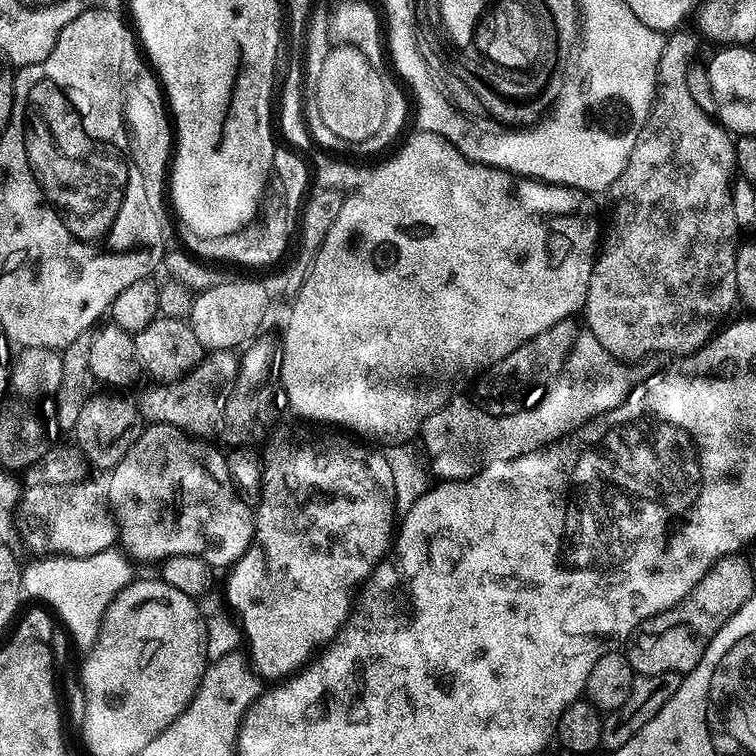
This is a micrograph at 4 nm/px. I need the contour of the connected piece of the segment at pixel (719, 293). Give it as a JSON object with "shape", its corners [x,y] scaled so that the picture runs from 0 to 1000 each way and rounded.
{"shape":[[[894,40],[888,44],[880,52],[878,60],[876,61],[876,77],[870,77],[870,93],[868,94],[868,127],[862,131],[862,144],[860,151],[854,156],[854,161],[849,167],[849,172],[844,177],[844,188],[839,188],[839,198],[833,198],[833,209],[828,214],[828,220],[823,225],[823,230],[817,230],[817,235],[810,242],[808,249],[803,250],[802,261],[804,259],[804,296],[802,291],[802,300],[796,307],[796,316],[791,323],[791,332],[788,336],[788,345],[783,353],[783,361],[780,362],[780,378],[778,380],[778,388],[775,389],[775,399],[770,409],[770,418],[778,422],[775,429],[776,438],[786,442],[787,447],[791,447],[791,452],[796,455],[807,466],[807,468],[815,472],[819,478],[827,479],[847,479],[853,474],[864,468],[882,468],[889,474],[898,474],[901,471],[909,471],[913,466],[922,466],[923,462],[931,459],[943,444],[947,443],[950,435],[954,433],[958,417],[968,407],[968,401],[975,401],[976,393],[974,389],[974,369],[971,368],[971,352],[974,351],[974,331],[976,327],[976,303],[974,300],[971,272],[968,271],[968,246],[971,242],[971,218],[974,214],[974,193],[970,181],[966,179],[962,169],[956,169],[951,161],[944,157],[943,149],[929,146],[929,140],[923,140],[923,135],[918,135],[918,128],[914,127],[911,116],[907,114],[907,98],[910,97],[910,87],[913,81],[917,78],[915,74],[921,69],[921,53],[922,49],[913,44],[905,42],[906,40]]]}

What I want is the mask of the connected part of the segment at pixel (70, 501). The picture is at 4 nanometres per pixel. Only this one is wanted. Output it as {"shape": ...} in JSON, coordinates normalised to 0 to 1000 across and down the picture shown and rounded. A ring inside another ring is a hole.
{"shape":[[[118,632],[93,643],[33,644],[24,668],[24,709],[32,713],[42,733],[83,733],[86,735],[118,735],[144,729],[155,718],[153,688],[143,669],[143,659],[136,644],[132,646]]]}

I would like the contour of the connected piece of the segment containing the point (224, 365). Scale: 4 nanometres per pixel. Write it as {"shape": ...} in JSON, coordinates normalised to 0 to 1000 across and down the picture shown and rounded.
{"shape":[[[279,464],[257,489],[239,501],[197,508],[176,522],[175,530],[185,552],[196,561],[228,561],[250,577],[261,581],[284,581],[300,561],[295,536],[288,532],[291,513],[306,507],[312,499],[316,475],[308,464]]]}

